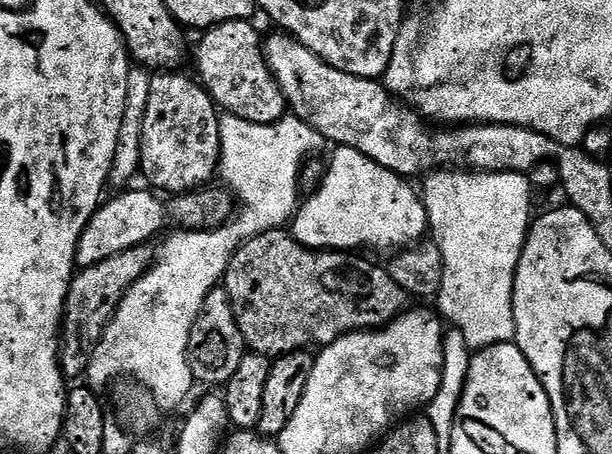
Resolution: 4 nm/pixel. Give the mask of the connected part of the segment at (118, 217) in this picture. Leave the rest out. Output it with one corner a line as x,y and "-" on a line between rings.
205,187
195,193
173,196
169,200
172,202
169,203
168,209
164,206
165,198
157,195
151,188
136,188
121,192
124,194
113,201
105,200
90,219
86,231
82,231
76,252
76,264
80,269
89,269
106,259
122,255
124,251
155,242
155,237
169,228
168,221
180,231
218,229
228,224
238,209
235,196
224,187

